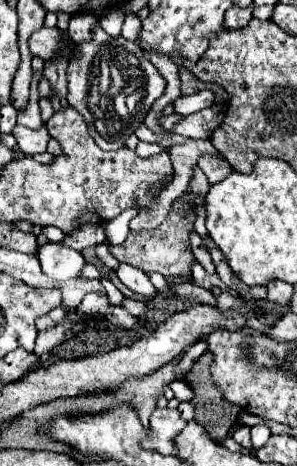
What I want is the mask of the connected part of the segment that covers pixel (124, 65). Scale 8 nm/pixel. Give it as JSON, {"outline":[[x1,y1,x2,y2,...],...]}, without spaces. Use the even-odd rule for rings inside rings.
{"outline":[[101,25,93,27,91,39,77,43,75,49,67,67,67,101,83,115,89,135,101,149,119,149,133,133,133,127,145,119,151,105,165,93,167,83,141,47,121,35,111,37]]}

